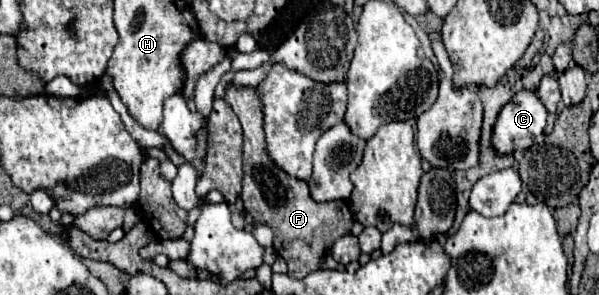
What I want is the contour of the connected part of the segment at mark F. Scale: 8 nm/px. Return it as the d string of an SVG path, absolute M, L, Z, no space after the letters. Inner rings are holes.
M232 82L226 84L224 100L234 108L240 118L244 130L244 176L242 176L242 200L248 214L252 214L254 222L268 224L274 232L274 250L288 264L288 274L294 278L302 278L314 270L322 268L322 260L332 248L334 240L350 234L352 228L352 212L348 202L332 200L332 202L314 202L308 192L308 184L304 180L292 178L276 162L268 156L266 136L264 136L264 112L262 100L258 96L258 88L238 88Z

